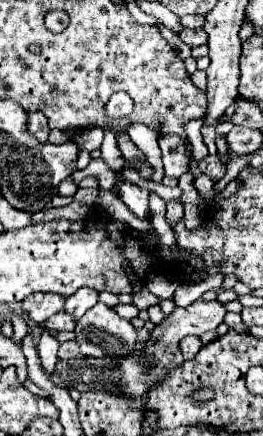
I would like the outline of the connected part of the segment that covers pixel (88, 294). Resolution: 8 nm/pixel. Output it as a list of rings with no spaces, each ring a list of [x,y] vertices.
[[[80,288],[72,296],[66,298],[66,312],[74,320],[80,320],[96,302],[98,302],[98,292],[96,290],[92,290],[92,288]]]

